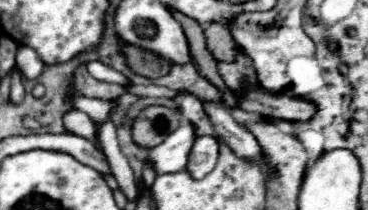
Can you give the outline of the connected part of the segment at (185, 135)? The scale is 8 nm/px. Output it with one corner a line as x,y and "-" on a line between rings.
183,121
179,129
169,133
169,137
161,145
153,147
149,151
149,159
153,161
157,173
173,173
185,169
195,139
197,139
195,125

